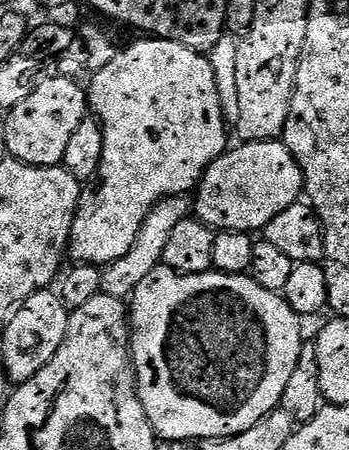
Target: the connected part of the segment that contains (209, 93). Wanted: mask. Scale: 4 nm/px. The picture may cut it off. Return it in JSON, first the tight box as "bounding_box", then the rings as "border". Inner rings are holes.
{"bounding_box":[68,37,230,268],"border":[[[140,37],[137,43],[132,43],[129,47],[121,46],[117,50],[114,61],[106,65],[101,71],[95,72],[91,76],[92,84],[87,84],[86,94],[88,97],[88,106],[91,114],[95,116],[100,124],[104,140],[102,141],[102,161],[96,174],[96,178],[91,185],[85,186],[80,193],[80,204],[74,217],[74,225],[70,233],[68,242],[68,255],[76,263],[91,263],[93,267],[105,268],[108,264],[126,257],[130,253],[130,245],[134,245],[134,237],[138,237],[138,229],[146,221],[146,217],[154,209],[154,205],[161,199],[171,195],[189,194],[199,184],[204,177],[204,172],[208,166],[213,163],[218,156],[229,150],[228,135],[230,139],[229,124],[224,122],[222,113],[222,101],[218,97],[218,81],[214,81],[214,69],[212,68],[211,58],[207,54],[190,49],[186,45],[178,45],[178,41],[169,39],[158,39],[155,37]]]}

